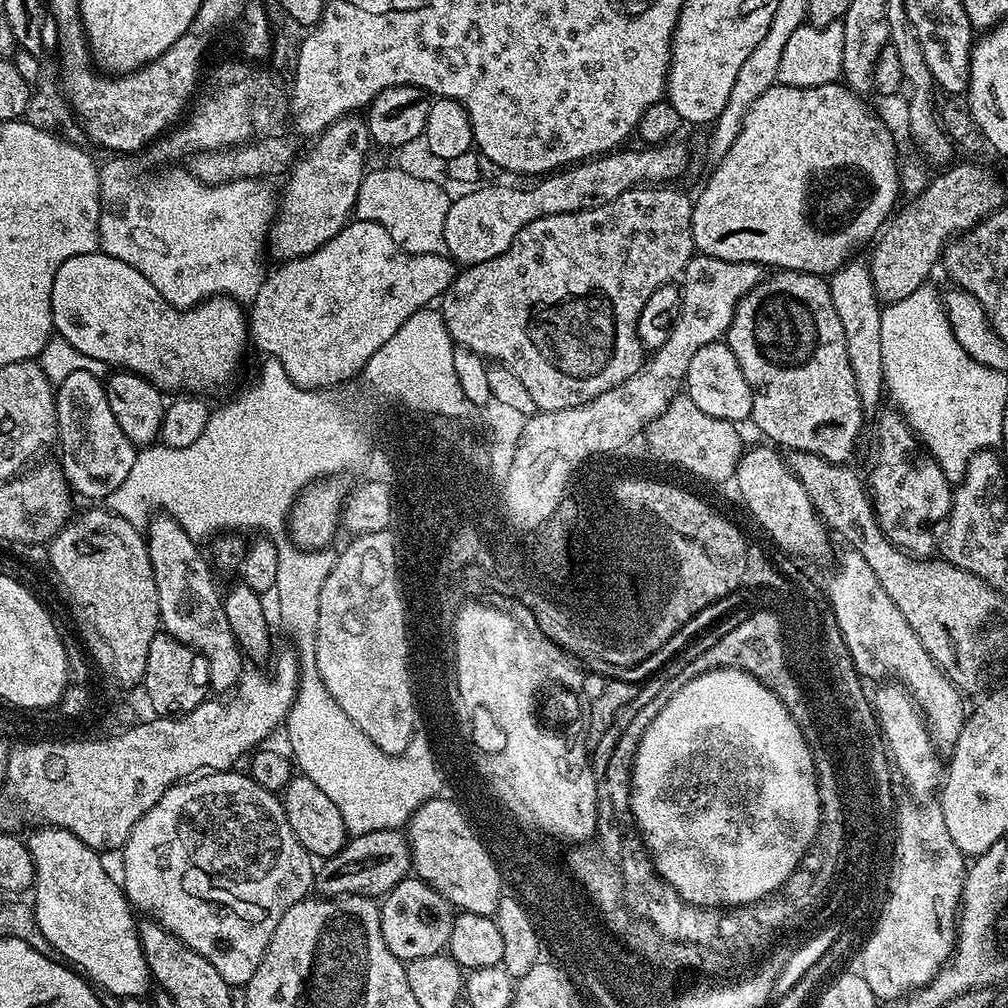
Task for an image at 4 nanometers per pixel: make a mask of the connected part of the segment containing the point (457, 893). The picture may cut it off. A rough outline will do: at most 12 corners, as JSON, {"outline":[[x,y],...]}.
{"outline":[[463,807],[408,820],[411,871],[461,913],[491,917],[502,870]]}

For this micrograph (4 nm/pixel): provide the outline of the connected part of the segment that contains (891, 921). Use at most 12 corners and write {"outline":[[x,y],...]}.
{"outline":[[939,805],[899,807],[858,971],[880,1002],[956,943],[966,856]]}

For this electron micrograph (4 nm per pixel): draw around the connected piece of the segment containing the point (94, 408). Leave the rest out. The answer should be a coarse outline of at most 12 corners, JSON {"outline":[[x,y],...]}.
{"outline":[[101,377],[55,389],[60,465],[80,497],[107,499],[138,448]]}

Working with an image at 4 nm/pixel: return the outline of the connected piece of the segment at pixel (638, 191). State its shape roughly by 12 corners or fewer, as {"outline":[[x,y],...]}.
{"outline":[[691,195],[530,222],[442,296],[461,348],[541,412],[646,360],[692,261]]}

